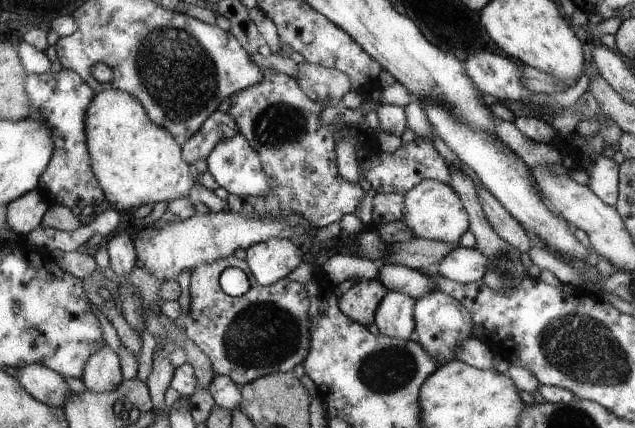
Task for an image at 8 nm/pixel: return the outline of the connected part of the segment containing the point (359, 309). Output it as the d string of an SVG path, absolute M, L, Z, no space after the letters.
M360 278L354 286L343 293L340 307L354 321L367 325L373 322L377 307L383 302L388 291L377 279Z

